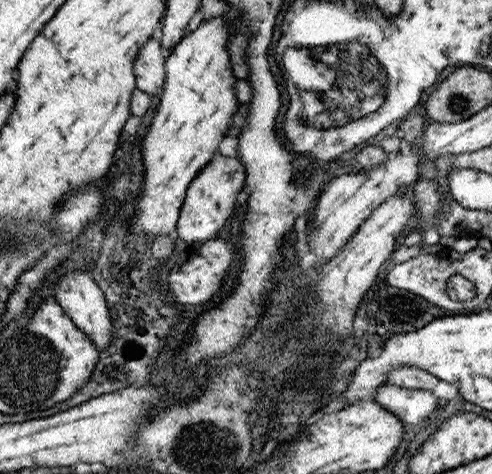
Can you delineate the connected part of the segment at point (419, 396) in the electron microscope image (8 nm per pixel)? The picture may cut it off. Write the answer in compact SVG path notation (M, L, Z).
M383 383L373 394L372 399L377 401L385 410L397 415L405 424L420 424L430 417L438 405L438 397L432 390L415 390L398 387L388 383Z

